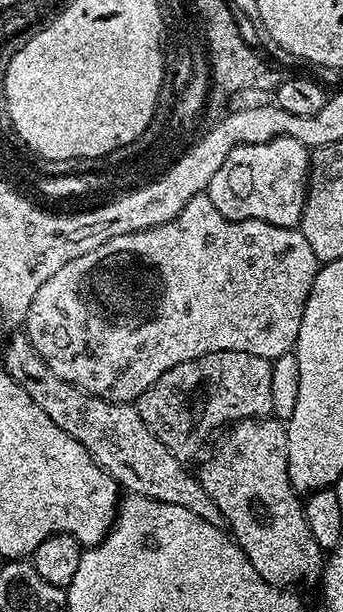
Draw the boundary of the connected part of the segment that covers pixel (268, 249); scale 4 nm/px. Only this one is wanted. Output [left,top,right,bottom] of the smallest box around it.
[23,192,319,403]

